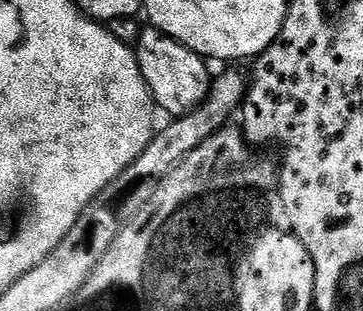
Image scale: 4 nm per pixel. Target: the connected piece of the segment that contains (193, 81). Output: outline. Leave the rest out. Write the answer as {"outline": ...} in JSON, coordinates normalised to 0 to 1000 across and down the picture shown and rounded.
{"outline":[[[408,84],[383,106],[369,138],[380,225],[402,264],[427,344],[466,360],[466,376],[510,373],[532,360],[573,312],[579,241],[565,183],[501,148],[479,122]]]}

